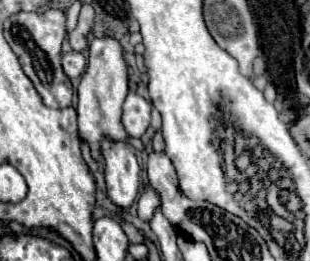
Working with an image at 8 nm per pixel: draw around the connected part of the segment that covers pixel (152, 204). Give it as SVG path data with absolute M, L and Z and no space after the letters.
M147 187L147 191L141 193L141 197L139 197L139 201L137 201L139 219L141 219L141 221L151 221L151 215L153 215L153 211L155 211L157 205L159 205L157 195L153 193L151 187Z

